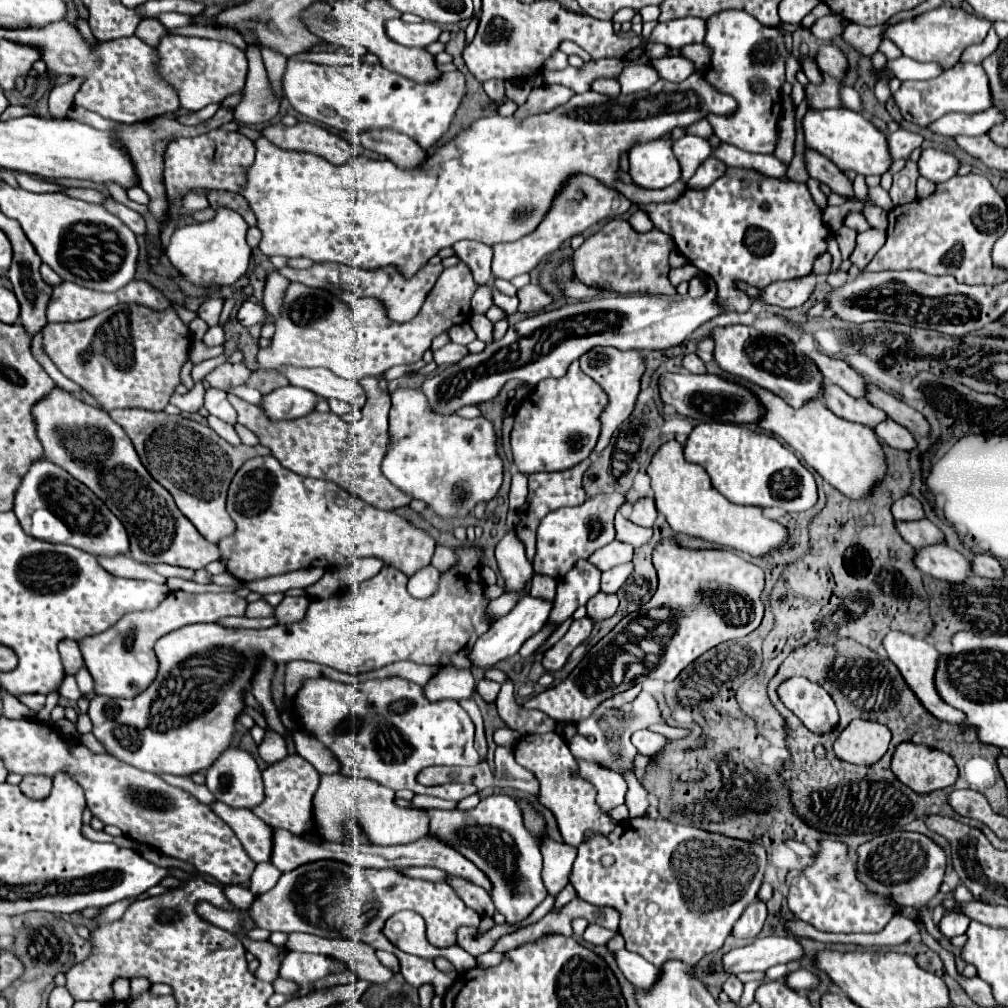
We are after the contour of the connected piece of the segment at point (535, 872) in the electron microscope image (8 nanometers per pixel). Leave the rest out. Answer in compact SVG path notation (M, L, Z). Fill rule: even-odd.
M488 796L474 810L428 810L430 832L456 848L470 862L474 862L490 880L492 902L496 906L493 920L496 924L514 924L526 918L544 898L546 888L540 876L542 854L534 836L526 830L520 806L508 796ZM502 912L504 916L499 913Z

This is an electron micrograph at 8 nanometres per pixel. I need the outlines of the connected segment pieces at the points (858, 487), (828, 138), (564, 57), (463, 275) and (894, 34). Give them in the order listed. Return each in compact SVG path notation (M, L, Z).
M706 362L706 372L710 374L722 374L724 378L730 378L732 382L742 382L742 386L750 386L758 398L762 398L762 406L766 406L766 418L758 424L762 430L772 432L786 440L796 452L802 454L808 466L812 466L828 484L832 484L836 490L846 494L848 498L864 498L872 492L872 488L884 478L886 474L886 460L882 446L874 434L872 428L860 426L848 420L838 418L832 414L826 406L822 406L822 400L810 400L804 402L802 408L792 408L786 404L780 396L758 388L742 378L736 378L732 374L726 374L718 368L716 362Z
M830 108L822 112L808 110L804 116L804 136L808 148L820 152L828 160L832 160L840 170L854 170L856 174L886 174L892 158L890 148L886 144L886 132L880 132L870 120L866 120L860 112L848 108Z
M560 50L552 58L548 58L544 64L546 70L564 70L566 66L568 66L568 54L564 54Z
M464 262L446 268L420 312L412 320L398 324L386 318L380 302L374 304L370 318L360 320L352 314L350 306L336 296L304 284L290 284L282 298L282 310L274 322L276 334L272 344L256 356L258 370L278 370L278 366L322 366L332 370L336 376L362 380L364 376L380 376L398 364L414 364L422 360L424 352L438 334L454 324L470 320L470 298L476 288L478 286Z
M948 4L928 10L924 14L920 14L918 18L910 18L910 20L902 20L898 24L890 24L882 38L892 40L904 56L918 60L918 62L938 62L942 68L952 68L954 64L958 64L960 54L964 52L966 46L970 44L978 44L986 38L988 30L990 30L990 22L972 14L966 14L960 8L948 8Z

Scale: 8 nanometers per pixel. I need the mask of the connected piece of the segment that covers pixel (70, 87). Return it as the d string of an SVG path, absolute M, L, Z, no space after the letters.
M74 76L66 84L60 84L50 92L50 114L52 116L56 116L56 118L64 118L66 116L68 108L74 102L74 94L78 92L82 82L84 82L82 76Z

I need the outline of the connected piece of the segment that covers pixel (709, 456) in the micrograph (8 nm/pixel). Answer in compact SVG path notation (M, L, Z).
M724 422L698 424L684 444L688 462L704 466L714 488L734 504L778 506L786 512L802 512L816 504L814 476L798 462L798 458L784 448L774 436L754 432L746 426Z

